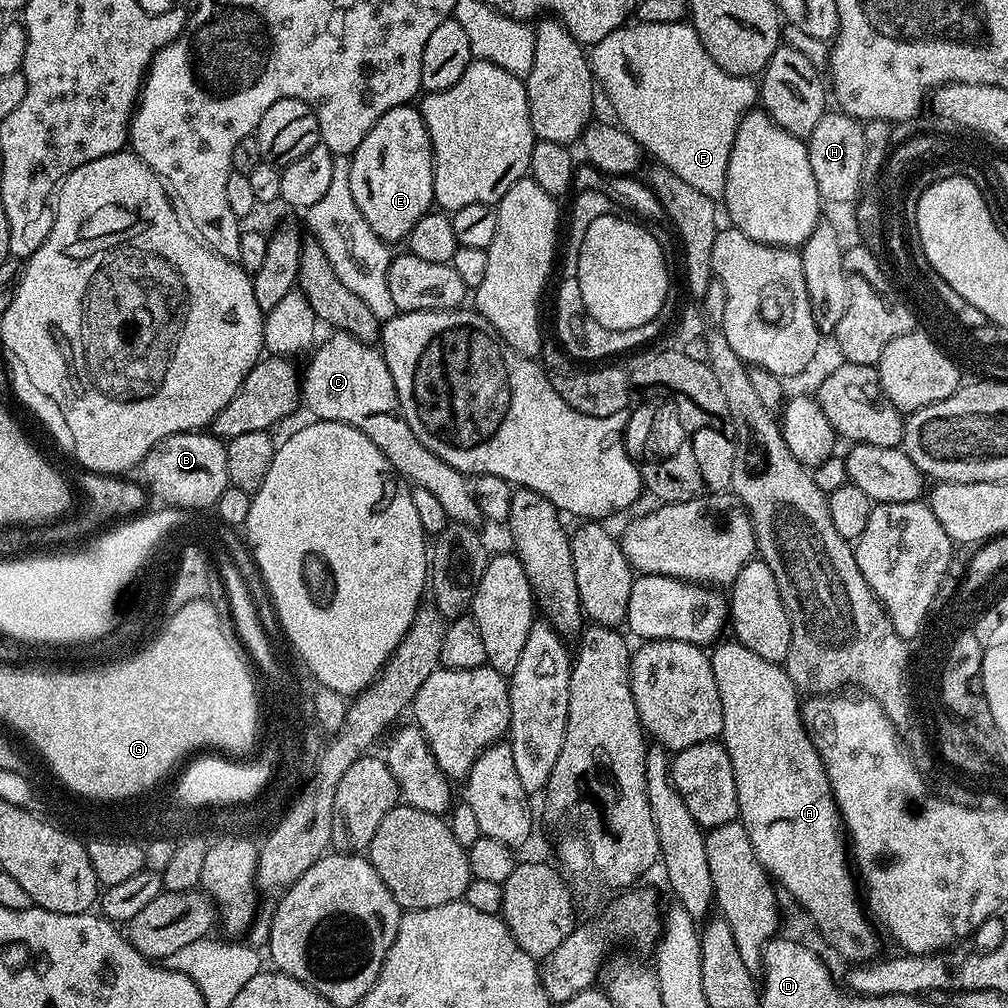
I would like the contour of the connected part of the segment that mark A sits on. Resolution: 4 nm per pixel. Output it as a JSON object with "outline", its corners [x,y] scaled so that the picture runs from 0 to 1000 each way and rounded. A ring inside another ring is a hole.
{"outline":[[[733,637],[716,638],[711,638],[705,644],[704,654],[708,677],[712,677],[712,692],[716,696],[714,730],[718,742],[724,748],[728,776],[732,780],[733,816],[737,817],[740,827],[744,827],[752,855],[756,855],[763,870],[775,882],[778,880],[798,900],[799,907],[810,916],[818,935],[840,954],[864,953],[868,949],[865,947],[873,940],[873,933],[869,930],[870,922],[851,884],[851,873],[839,840],[839,826],[817,757],[804,728],[798,723],[796,694],[792,684],[775,660],[760,657],[760,653],[748,649],[748,645]]]}

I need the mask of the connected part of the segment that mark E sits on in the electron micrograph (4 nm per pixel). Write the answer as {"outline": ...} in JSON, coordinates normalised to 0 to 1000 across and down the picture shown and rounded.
{"outline":[[[400,103],[391,109],[383,109],[379,117],[359,137],[359,145],[348,154],[347,165],[347,192],[351,192],[351,200],[355,200],[355,208],[359,208],[359,216],[367,220],[367,228],[375,232],[382,240],[389,238],[400,239],[407,232],[407,228],[415,220],[415,216],[422,214],[430,205],[431,199],[431,165],[429,164],[429,142],[417,116],[416,106]]]}

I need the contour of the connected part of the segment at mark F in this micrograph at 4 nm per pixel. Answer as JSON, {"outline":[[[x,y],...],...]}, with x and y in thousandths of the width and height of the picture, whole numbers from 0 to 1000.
{"outline":[[[624,23],[586,45],[585,63],[590,82],[603,94],[607,111],[614,126],[633,140],[640,152],[647,154],[652,163],[659,163],[673,177],[678,177],[696,188],[696,192],[713,195],[720,185],[720,165],[724,161],[724,149],[728,145],[728,133],[738,112],[752,99],[752,83],[741,75],[720,73],[692,38],[686,23],[637,24]]]}

